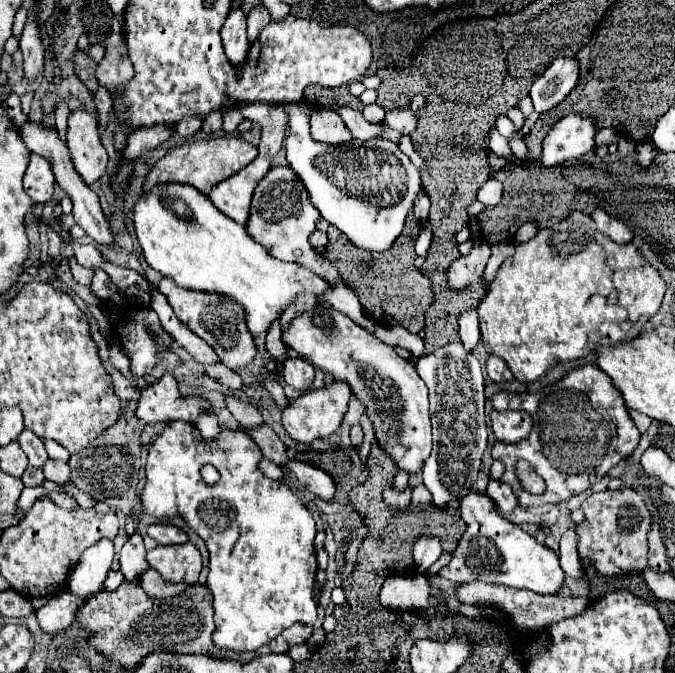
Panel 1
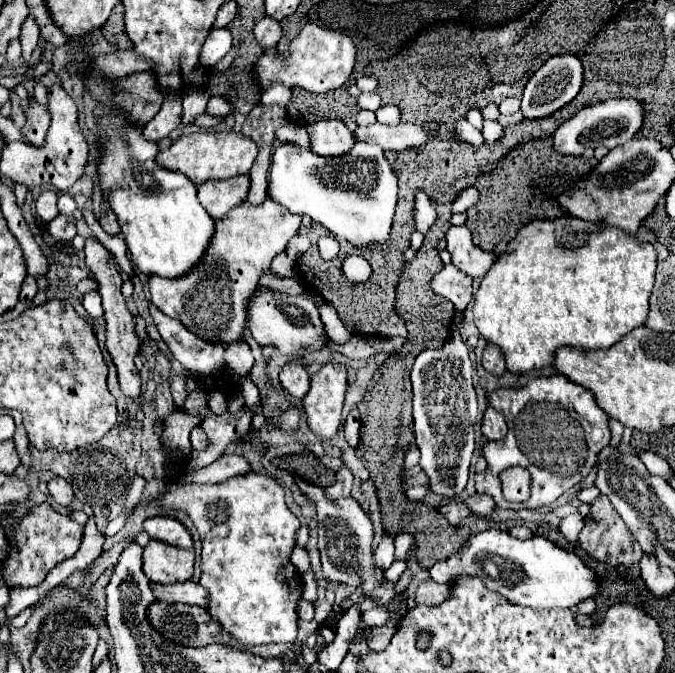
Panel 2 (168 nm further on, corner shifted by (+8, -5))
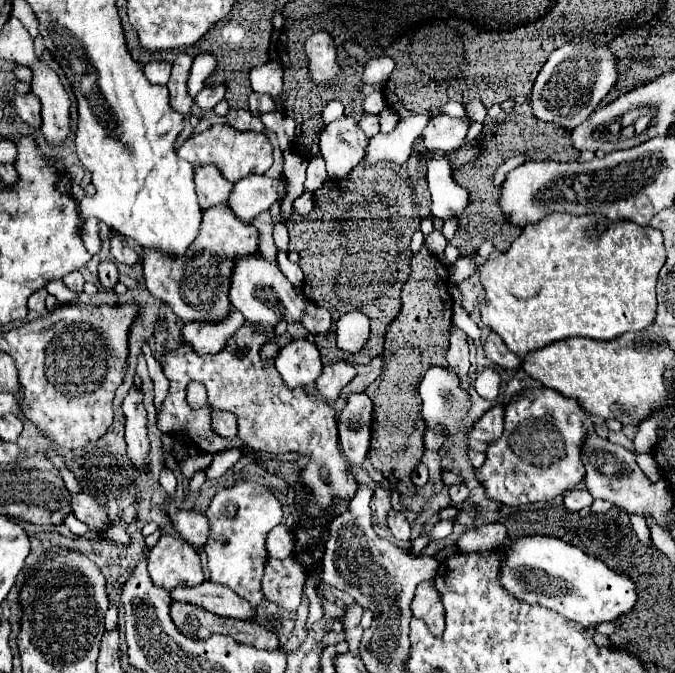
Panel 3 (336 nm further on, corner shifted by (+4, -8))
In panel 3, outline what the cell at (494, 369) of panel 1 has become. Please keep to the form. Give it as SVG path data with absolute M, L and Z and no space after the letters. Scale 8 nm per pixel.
M495 332L487 336L485 356L493 360L499 368L505 368L505 370L517 370L521 366L521 358L517 358L517 354L513 354Z

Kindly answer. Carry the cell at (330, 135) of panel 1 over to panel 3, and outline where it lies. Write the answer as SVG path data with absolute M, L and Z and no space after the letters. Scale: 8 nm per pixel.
M353 118L331 122L319 136L321 156L327 162L329 178L347 178L349 172L365 158L367 136Z

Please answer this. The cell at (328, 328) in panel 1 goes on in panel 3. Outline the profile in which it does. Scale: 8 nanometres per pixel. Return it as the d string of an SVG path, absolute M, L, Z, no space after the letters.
M261 252L249 254L245 258L243 256L235 258L231 288L229 288L229 302L233 308L243 312L247 322L259 324L265 328L273 328L281 318L285 318L289 324L301 320L305 306L309 304L309 300L303 294L299 294L293 288L293 284L283 276L279 264L265 260Z

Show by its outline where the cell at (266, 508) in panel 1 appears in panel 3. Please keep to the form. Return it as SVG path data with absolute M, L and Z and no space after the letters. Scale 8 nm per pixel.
M239 482L235 486L219 490L205 514L211 522L211 536L205 544L211 580L235 590L241 598L247 598L249 602L253 602L253 606L257 606L263 600L261 574L267 558L265 534L283 518L279 500L263 484Z

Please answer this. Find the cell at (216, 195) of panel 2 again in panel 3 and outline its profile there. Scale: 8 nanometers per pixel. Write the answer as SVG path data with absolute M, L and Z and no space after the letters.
M213 164L197 166L193 180L195 180L195 192L199 196L201 208L223 204L229 200L229 190L233 184L221 176L217 166Z

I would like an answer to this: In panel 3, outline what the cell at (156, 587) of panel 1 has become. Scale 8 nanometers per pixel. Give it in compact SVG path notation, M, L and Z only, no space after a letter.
M203 582L201 586L195 586L195 588L177 588L171 592L171 598L193 602L225 618L253 620L257 616L257 610L245 598L239 598L239 594L229 590L227 586L221 586L215 582Z

